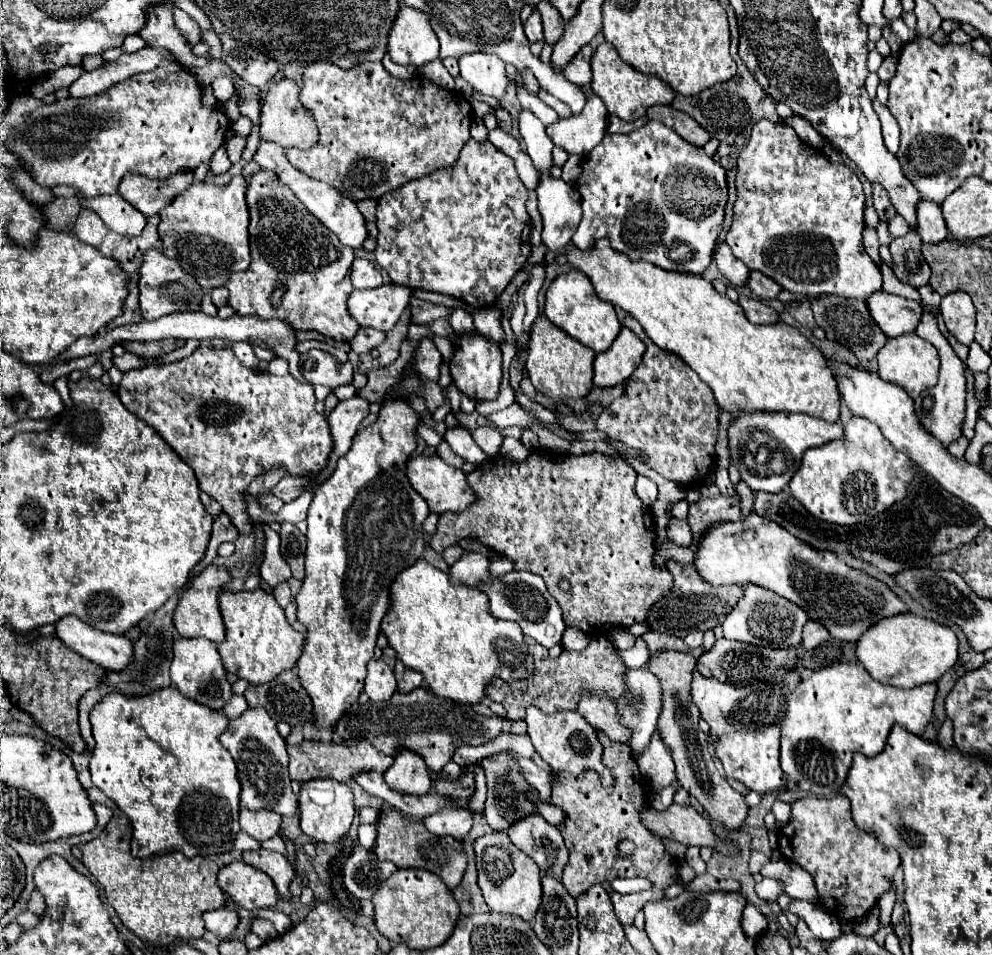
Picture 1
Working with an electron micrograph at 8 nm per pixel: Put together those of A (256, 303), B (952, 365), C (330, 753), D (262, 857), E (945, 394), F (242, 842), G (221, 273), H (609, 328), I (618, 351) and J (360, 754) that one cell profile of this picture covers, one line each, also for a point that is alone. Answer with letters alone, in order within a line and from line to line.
A
B E
C J
D
F
G
H
I

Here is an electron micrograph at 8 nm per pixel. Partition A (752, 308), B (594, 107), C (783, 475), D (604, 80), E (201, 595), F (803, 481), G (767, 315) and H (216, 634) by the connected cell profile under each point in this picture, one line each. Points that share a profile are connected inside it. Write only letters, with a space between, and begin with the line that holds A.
A G
B
C
D
E H
F

